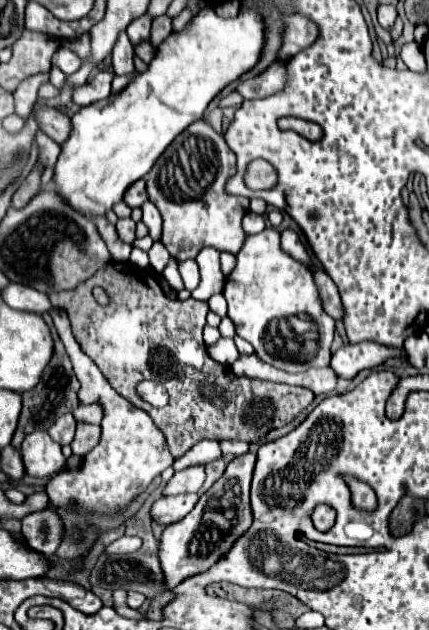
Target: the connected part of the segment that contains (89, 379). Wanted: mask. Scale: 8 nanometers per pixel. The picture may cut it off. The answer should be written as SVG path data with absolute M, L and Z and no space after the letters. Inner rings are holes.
M49 310L49 314L81 384L79 404L101 404L103 420L99 444L83 456L77 468L65 468L55 478L51 478L45 490L49 494L49 500L59 508L67 508L71 502L75 502L83 512L113 514L119 508L125 508L139 492L151 484L157 474L169 468L173 464L173 456L167 448L163 432L155 426L151 416L119 396L93 364L93 360L81 352L79 344L73 338L67 314L63 310Z

